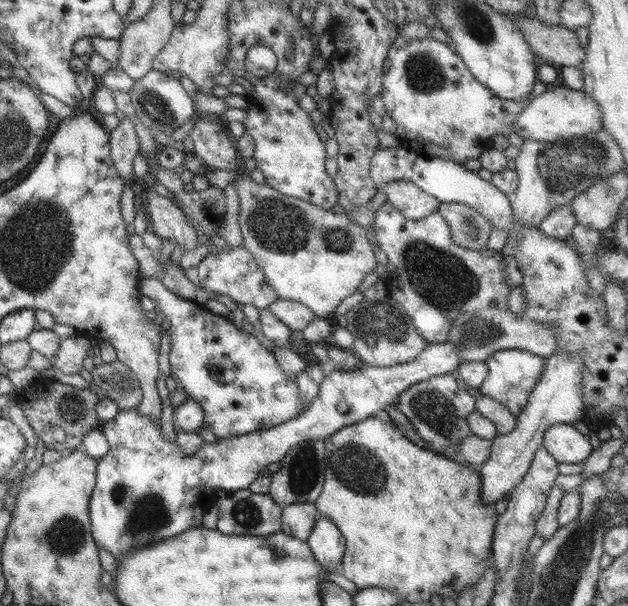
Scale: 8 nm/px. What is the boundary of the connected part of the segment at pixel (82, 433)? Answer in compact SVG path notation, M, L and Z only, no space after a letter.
M38 378L33 386L32 394L23 396L21 407L34 434L48 449L66 455L81 449L83 438L96 427L98 417L96 405L100 401L97 392L90 389L78 389L72 385L64 385L49 378Z

